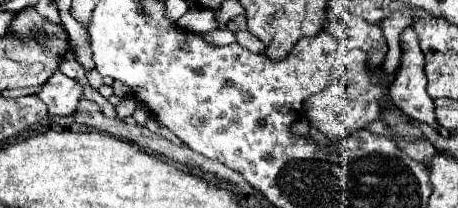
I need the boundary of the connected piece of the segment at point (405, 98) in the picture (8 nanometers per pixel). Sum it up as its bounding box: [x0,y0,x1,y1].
[389,26,437,126]

